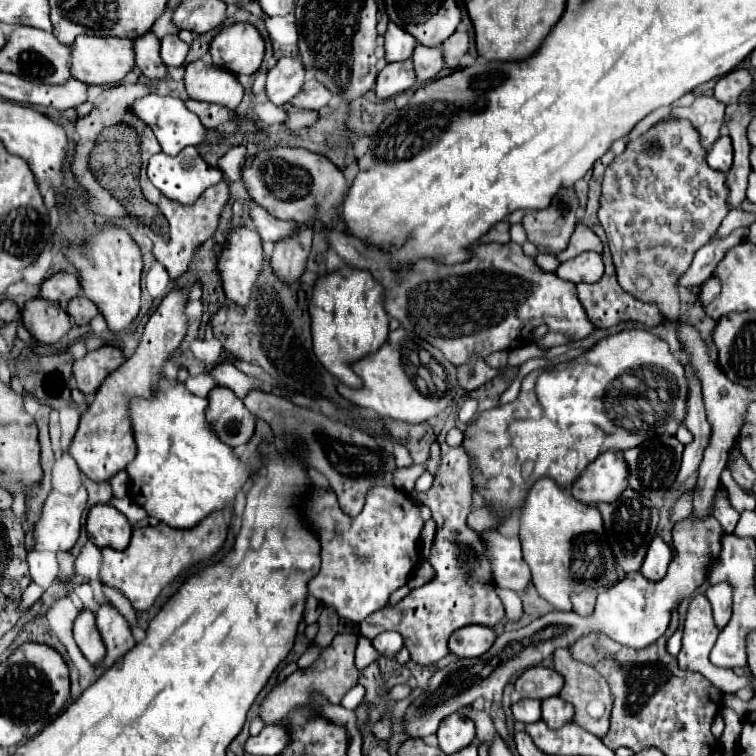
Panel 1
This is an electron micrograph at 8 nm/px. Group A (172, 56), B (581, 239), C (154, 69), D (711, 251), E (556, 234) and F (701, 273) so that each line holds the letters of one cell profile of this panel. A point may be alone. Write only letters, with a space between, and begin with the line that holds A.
A
B
C
D F
E

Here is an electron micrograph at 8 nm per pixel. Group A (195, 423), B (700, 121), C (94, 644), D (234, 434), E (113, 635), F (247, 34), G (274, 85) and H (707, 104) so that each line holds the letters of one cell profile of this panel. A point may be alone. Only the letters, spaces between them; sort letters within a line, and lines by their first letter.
A
B H
C
D
E
F
G

